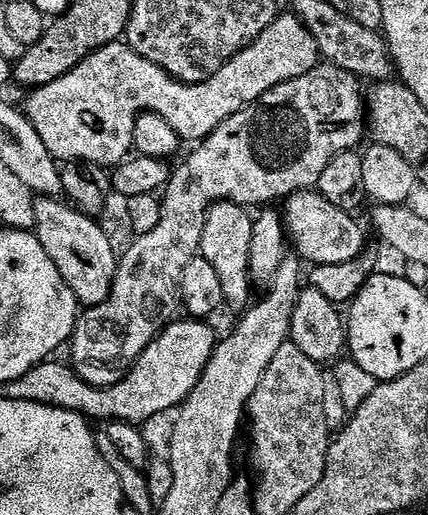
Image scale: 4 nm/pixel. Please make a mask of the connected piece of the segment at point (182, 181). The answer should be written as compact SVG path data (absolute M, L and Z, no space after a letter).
M320 64L314 66L309 72L305 72L305 76L297 76L288 82L277 84L277 88L273 88L269 92L265 92L265 96L261 96L251 106L245 107L241 112L237 112L233 116L229 116L229 120L225 120L225 124L221 124L215 129L208 138L204 138L202 142L194 147L195 150L179 167L175 166L173 173L167 181L167 185L161 194L160 201L160 219L157 228L148 235L141 235L134 239L132 246L127 251L122 251L121 257L118 259L115 267L115 277L110 279L109 289L106 291L102 300L96 301L95 305L84 309L80 313L79 320L75 324L75 330L71 334L69 343L69 351L71 350L70 365L73 367L77 376L81 376L81 380L85 380L94 386L112 386L122 380L127 375L131 365L141 356L141 352L145 352L145 348L149 348L149 344L156 336L171 325L176 317L175 313L180 313L181 295L181 276L185 272L185 264L189 264L199 254L199 245L201 244L201 236L205 228L205 220L207 219L207 211L217 202L232 202L244 208L263 208L268 204L275 204L275 201L286 200L290 194L295 194L299 190L310 190L318 187L321 180L321 172L325 172L325 168L329 168L329 164L337 157L338 154L344 154L346 150L355 150L358 142L362 140L363 134L365 138L365 90L362 90L360 79L343 71L337 66L330 64Z

